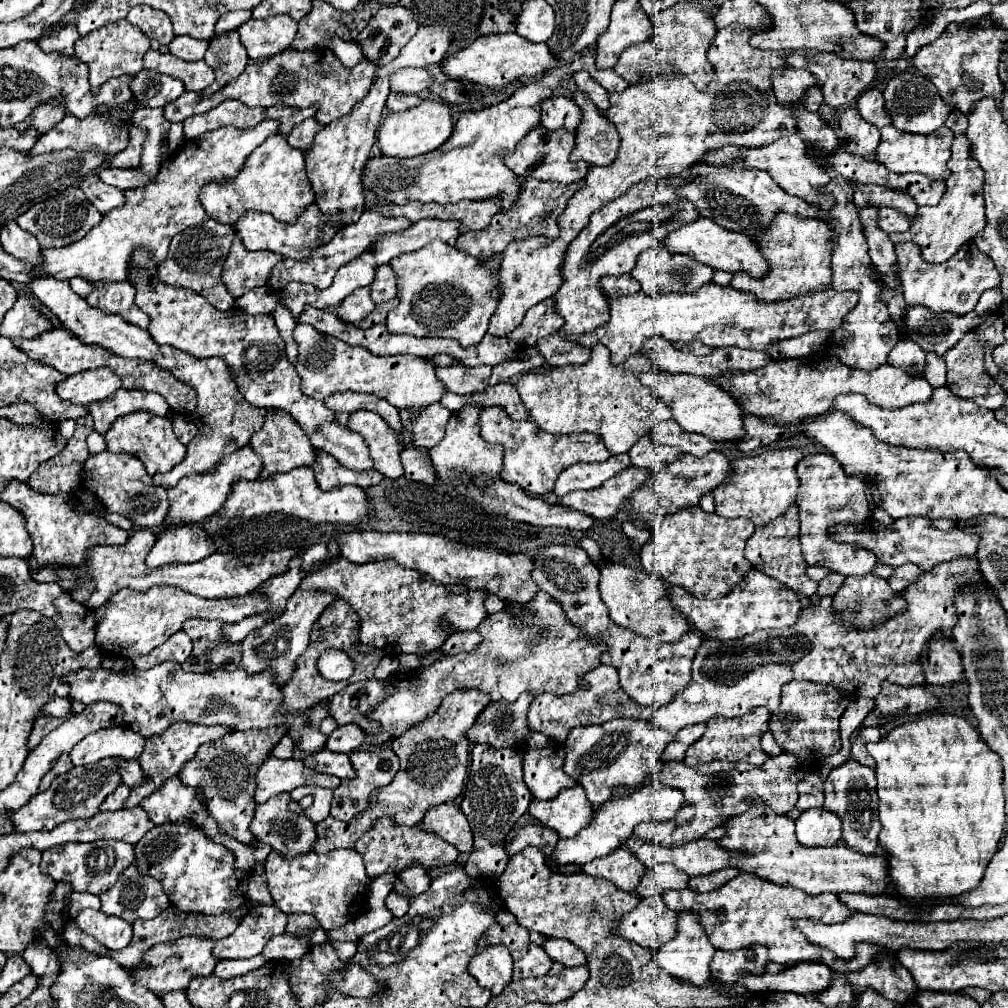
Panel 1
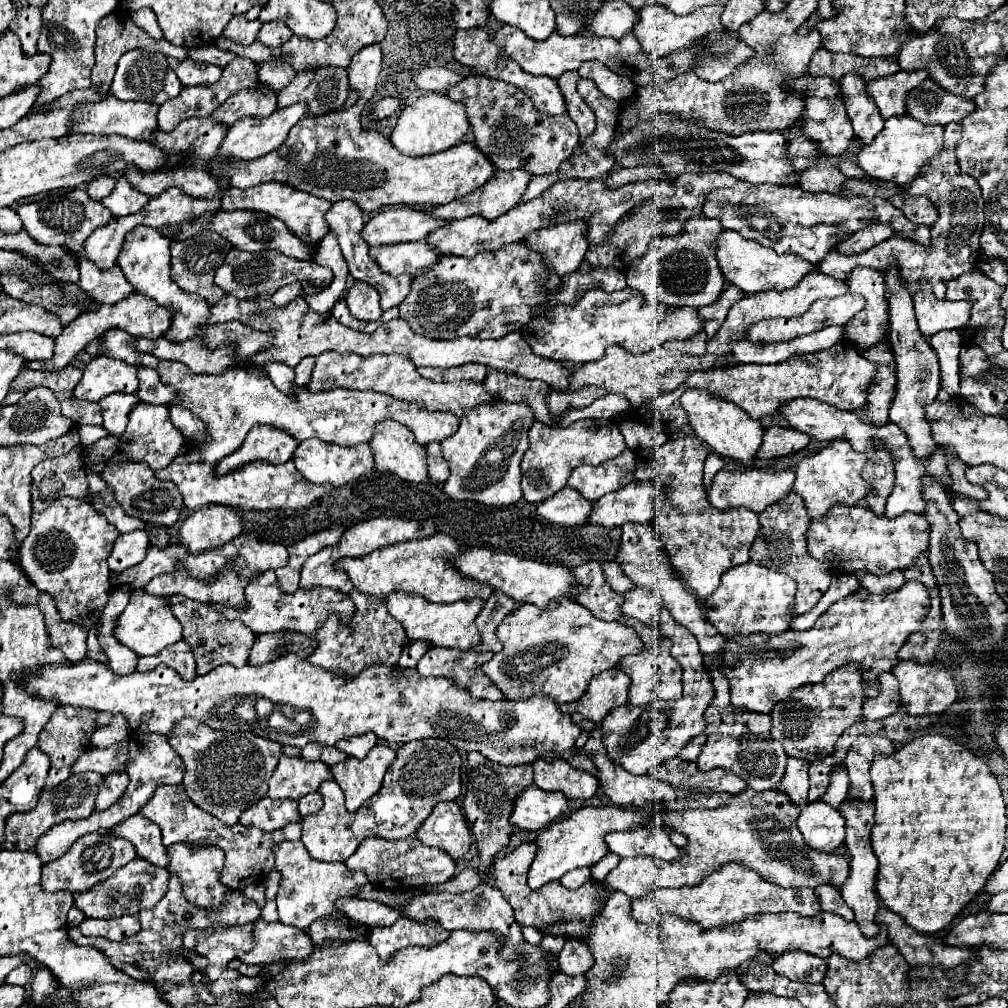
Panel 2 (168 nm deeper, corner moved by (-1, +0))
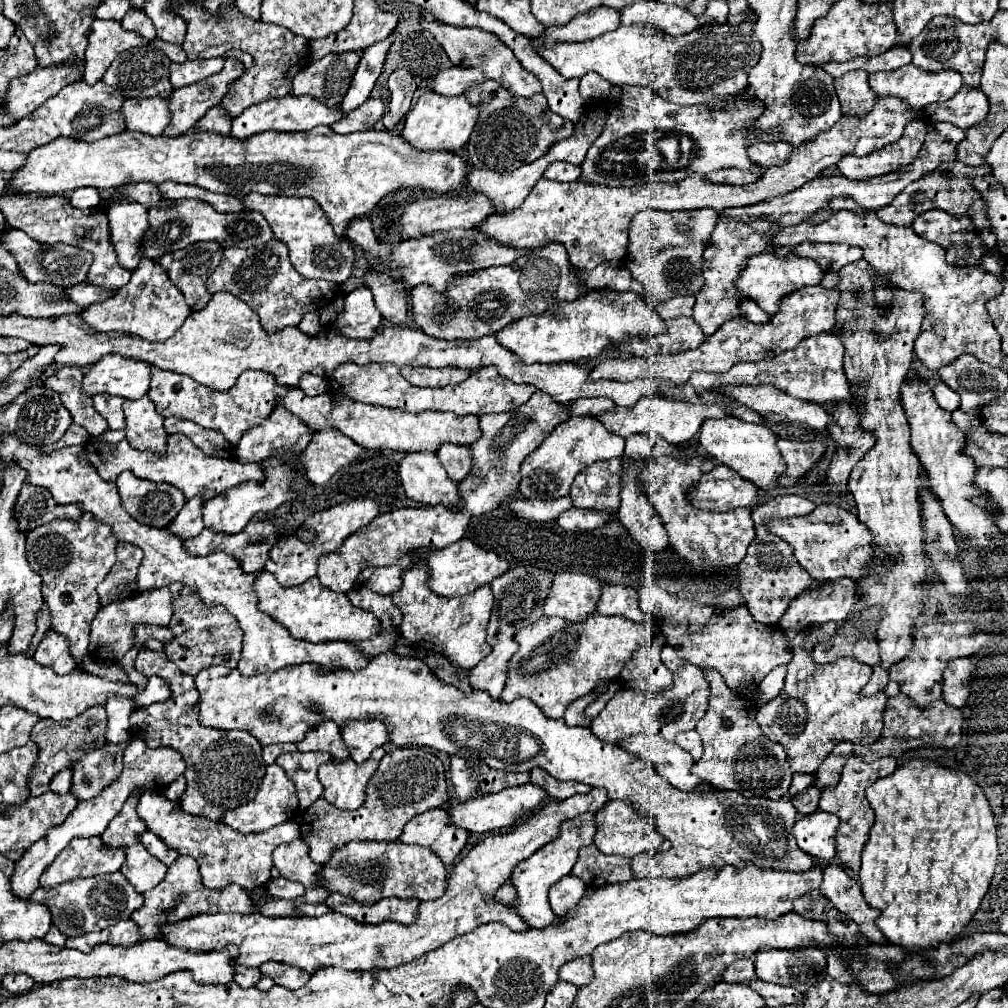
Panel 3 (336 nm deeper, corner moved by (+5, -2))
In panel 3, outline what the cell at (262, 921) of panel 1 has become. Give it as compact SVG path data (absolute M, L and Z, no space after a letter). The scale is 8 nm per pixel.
M265 962L265 964L259 966L259 970L261 970L263 976L273 978L275 984L279 984L283 988L289 988L289 990L301 988L311 976L311 974L307 974L307 972L303 972L295 966L289 966L285 962Z

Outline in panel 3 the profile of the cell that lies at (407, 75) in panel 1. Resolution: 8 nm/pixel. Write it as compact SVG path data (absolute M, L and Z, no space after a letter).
M447 68L435 76L431 90L435 90L441 96L459 96L467 88L483 80L483 72L479 72L477 68Z

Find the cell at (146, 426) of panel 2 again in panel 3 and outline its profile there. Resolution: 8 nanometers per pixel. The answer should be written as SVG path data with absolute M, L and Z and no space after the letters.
M143 396L139 400L125 400L125 438L135 450L149 450L163 454L167 450L167 432L163 430L163 416L157 414L155 404Z

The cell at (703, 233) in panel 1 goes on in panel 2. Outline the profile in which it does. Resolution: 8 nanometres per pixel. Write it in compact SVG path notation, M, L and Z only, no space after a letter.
M723 230L719 234L717 260L725 280L739 286L743 292L765 292L765 290L781 292L793 288L797 282L801 282L805 274L809 274L809 270L813 270L811 262L805 262L795 254L777 254L775 250L769 250L753 240L745 240L741 238L741 234L731 230Z

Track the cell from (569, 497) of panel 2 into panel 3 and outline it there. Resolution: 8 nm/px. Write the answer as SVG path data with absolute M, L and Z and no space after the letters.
M563 496L559 500L525 500L525 498L515 498L511 500L511 510L519 516L519 518L527 518L533 522L553 522L559 518L559 514L567 512L573 506L569 496Z

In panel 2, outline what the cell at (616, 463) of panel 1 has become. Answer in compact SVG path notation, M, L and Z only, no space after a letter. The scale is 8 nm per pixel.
M625 450L611 462L599 466L579 466L569 476L569 486L581 492L587 500L595 502L601 496L615 492L635 480L635 454Z

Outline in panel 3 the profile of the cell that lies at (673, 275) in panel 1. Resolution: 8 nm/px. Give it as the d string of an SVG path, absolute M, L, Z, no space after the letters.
M645 210L629 224L629 246L625 266L633 280L645 286L645 292L657 300L673 296L695 296L703 288L703 252L717 222L717 212L683 210L663 212Z

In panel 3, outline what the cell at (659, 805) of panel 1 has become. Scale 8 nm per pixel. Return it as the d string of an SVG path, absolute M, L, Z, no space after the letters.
M595 814L577 816L577 818L561 824L561 832L557 838L553 838L549 844L541 846L533 856L529 856L527 860L523 860L515 866L515 870L511 874L511 882L517 888L519 902L513 908L521 914L521 918L531 928L547 928L547 926L555 926L559 922L559 916L555 916L549 906L549 898L547 898L549 888L553 882L557 882L559 878L567 876L573 870L581 848L595 842L593 836L595 836Z

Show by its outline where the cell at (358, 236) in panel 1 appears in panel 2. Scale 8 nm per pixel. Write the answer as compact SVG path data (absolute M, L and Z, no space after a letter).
M389 208L379 212L363 228L363 238L369 246L417 242L425 240L427 234L445 226L445 222L433 218L429 212L413 208Z

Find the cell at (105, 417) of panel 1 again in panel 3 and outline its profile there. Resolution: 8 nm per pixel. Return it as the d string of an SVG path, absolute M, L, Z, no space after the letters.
M107 394L93 396L95 410L107 420L111 430L123 430L125 428L125 418L123 418L121 404L123 404L123 398L119 398L119 396L107 396Z

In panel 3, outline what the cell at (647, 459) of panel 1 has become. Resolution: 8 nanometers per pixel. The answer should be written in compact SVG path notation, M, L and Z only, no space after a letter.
M677 446L677 452L661 456L657 460L645 460L639 464L639 484L643 492L651 498L659 518L669 534L669 546L677 552L677 556L693 566L697 572L721 570L727 566L737 566L751 540L755 538L755 528L751 520L751 510L735 508L731 512L703 512L697 510L689 498L689 488L703 476L701 464L703 456L693 454L689 446Z

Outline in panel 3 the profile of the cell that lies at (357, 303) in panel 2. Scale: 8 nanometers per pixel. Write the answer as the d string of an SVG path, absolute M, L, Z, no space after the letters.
M357 288L345 298L345 312L333 322L333 328L349 338L373 338L373 330L383 316L373 304L369 288Z

